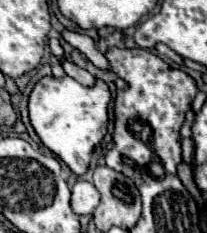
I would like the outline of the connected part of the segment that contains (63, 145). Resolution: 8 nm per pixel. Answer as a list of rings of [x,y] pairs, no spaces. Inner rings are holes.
[[[42,77],[28,99],[30,123],[40,137],[40,141],[60,157],[76,175],[84,175],[92,161],[94,149],[102,143],[108,133],[108,103],[112,101],[112,93],[102,79],[96,79],[94,87],[82,87],[72,77]]]

